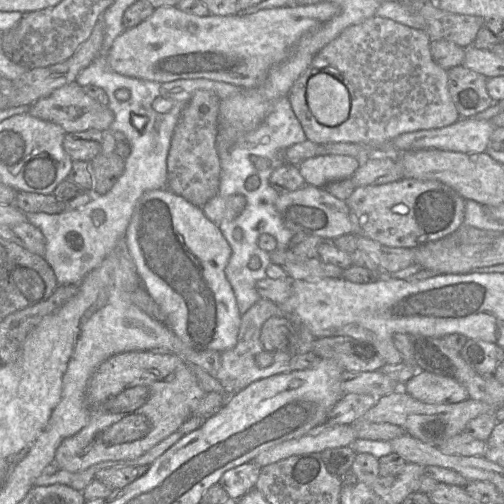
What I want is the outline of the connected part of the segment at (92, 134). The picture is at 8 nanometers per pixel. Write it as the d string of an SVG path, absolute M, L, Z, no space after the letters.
M89 129L66 133L63 148L75 160L91 162L101 153L105 131Z

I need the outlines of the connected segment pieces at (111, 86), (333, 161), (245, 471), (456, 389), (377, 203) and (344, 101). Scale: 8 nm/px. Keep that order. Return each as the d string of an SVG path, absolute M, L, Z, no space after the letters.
M101 53L76 78L76 82L84 87L96 85L103 88L109 97L108 107L114 113L114 121L110 131L121 131L131 142L132 151L125 159L125 170L109 192L94 195L93 199L82 208L65 210L61 213L43 212L25 213L27 220L39 228L45 237L44 258L52 267L59 285L79 285L85 276L98 267L101 262L122 243L125 231L130 222L134 208L141 196L149 190L166 188L167 160L174 130L182 110L198 90L213 92L222 101L235 93L244 90L239 86L209 80L205 78L179 79L171 82L154 82L140 78L121 75L110 67L107 53Z
M320 155L298 165L306 185L325 187L327 184L351 177L361 162L349 155Z
M247 462L226 471L218 483L229 498L238 500L256 486L260 470L261 466L255 462Z
M419 370L402 387L415 399L431 404L452 404L469 398L464 386L451 377Z
M403 178L382 185L357 187L345 202L359 219L360 235L396 248L415 249L444 238L461 227L465 215L465 199L449 186L432 180Z
M321 72L309 80L306 99L312 114L323 125L338 126L349 117L349 91L341 80L330 73Z

